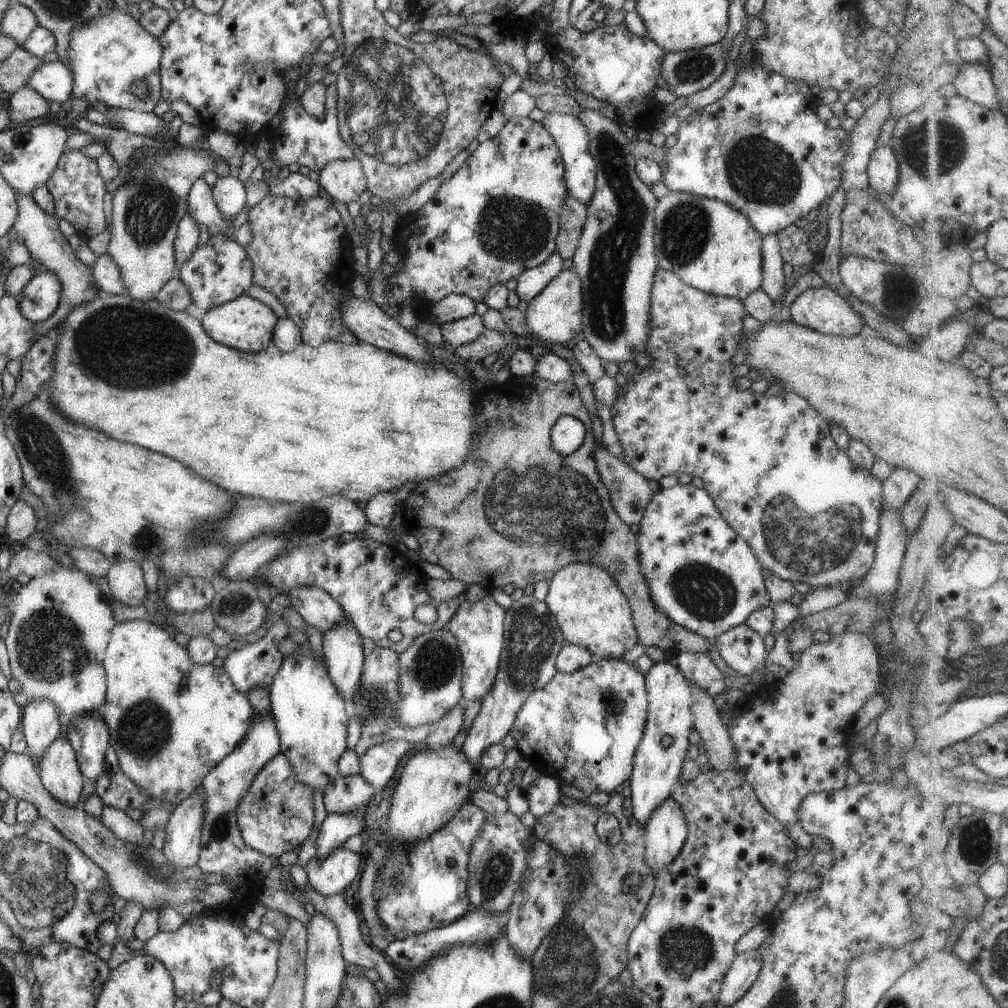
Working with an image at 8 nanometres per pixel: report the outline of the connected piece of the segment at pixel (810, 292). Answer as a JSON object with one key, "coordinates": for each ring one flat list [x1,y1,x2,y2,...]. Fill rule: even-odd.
{"coordinates":[[830,287,808,288,797,296,790,311,794,324,820,334,851,337,864,331,860,315]]}

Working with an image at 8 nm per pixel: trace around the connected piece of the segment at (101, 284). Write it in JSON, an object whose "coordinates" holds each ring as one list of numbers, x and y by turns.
{"coordinates":[[108,253,97,257,96,263,92,268,92,280,94,286,100,290,100,293,105,295,124,295,126,286,120,274,120,268,116,260]]}

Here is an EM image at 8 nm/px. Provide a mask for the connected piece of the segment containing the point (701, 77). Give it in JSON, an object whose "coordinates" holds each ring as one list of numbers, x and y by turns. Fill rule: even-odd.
{"coordinates":[[720,42,686,52,669,52,663,58,661,74,672,94,688,97,718,79,726,69,726,60,728,52]]}

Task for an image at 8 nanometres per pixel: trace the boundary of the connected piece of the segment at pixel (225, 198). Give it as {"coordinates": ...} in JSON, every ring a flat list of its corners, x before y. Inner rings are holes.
{"coordinates":[[234,174,218,176,212,187,212,192,218,210,222,212,224,220,234,220,238,212,246,206,246,188]]}

